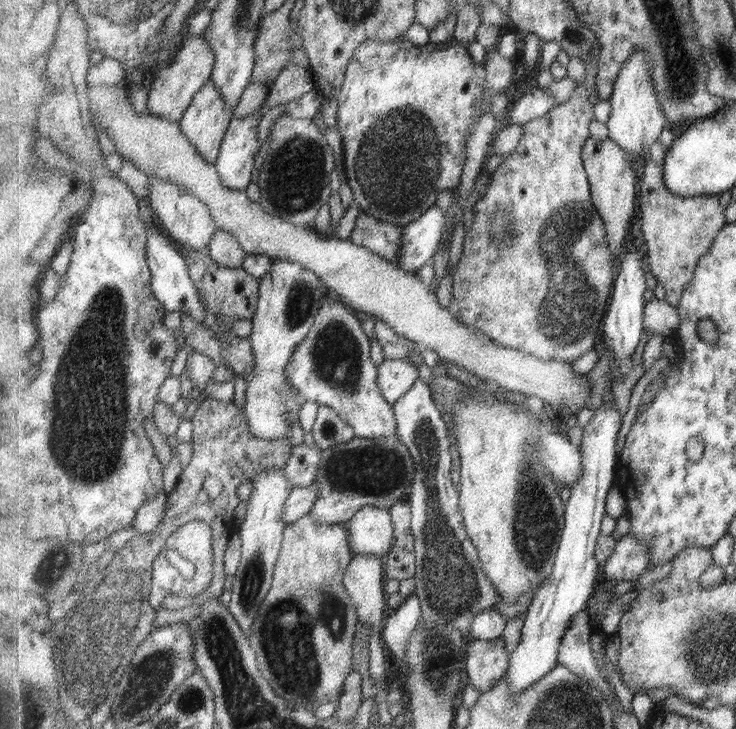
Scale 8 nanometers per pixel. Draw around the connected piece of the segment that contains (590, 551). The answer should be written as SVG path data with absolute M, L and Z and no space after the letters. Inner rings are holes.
M613 397L611 400L613 400L613 405L603 404L597 409L595 417L587 425L583 426L581 441L578 445L583 456L583 473L581 473L579 481L570 488L571 496L566 502L566 525L559 544L554 569L551 576L546 579L532 597L530 606L526 610L520 641L510 654L510 669L505 678L509 686L511 686L510 692L513 695L521 695L529 686L540 682L560 665L558 660L560 647L567 630L569 630L569 626L571 626L571 618L575 614L579 614L581 610L587 609L591 596L596 592L595 584L597 584L597 578L599 578L599 560L595 558L595 544L597 544L597 538L601 535L601 522L605 518L608 494L611 488L615 486L614 481L616 480L618 468L617 446L619 446L619 432L623 428L623 416L621 416L617 402Z

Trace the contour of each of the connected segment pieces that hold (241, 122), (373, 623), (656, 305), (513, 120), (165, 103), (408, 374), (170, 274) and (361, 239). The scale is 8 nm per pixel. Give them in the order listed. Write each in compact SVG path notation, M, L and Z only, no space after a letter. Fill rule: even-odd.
M261 115L234 117L231 121L215 165L226 188L245 191L252 183L251 170L255 169L255 154L260 150L257 132Z
M357 554L351 561L346 570L344 582L347 590L354 599L355 608L357 608L358 620L361 625L369 625L371 634L369 635L369 678L375 685L380 678L385 679L386 668L384 668L384 656L381 647L381 632L384 628L385 618L389 614L386 599L388 594L385 591L386 576L384 574L385 559L373 554Z
M651 298L646 305L645 328L647 336L661 334L669 338L676 337L681 325L681 316L677 307L672 306L665 298Z
M537 88L533 92L523 92L518 100L511 105L510 116L507 117L508 126L527 124L536 118L543 118L555 106L557 106L557 100L547 90Z
M205 32L197 35L187 35L182 41L183 46L175 54L163 70L155 73L155 77L149 84L147 99L147 114L167 117L169 121L181 122L187 107L193 102L195 95L212 80L212 72L217 53L213 51L211 43L207 41Z
M385 359L377 366L377 384L383 397L394 405L415 385L420 374L418 367L407 360Z
M149 196L141 200L141 213L140 215L145 220L148 229L149 240L147 240L147 262L150 263L151 268L151 289L154 291L155 297L158 302L162 304L167 313L181 312L190 314L195 317L197 322L205 320L209 312L205 310L200 295L192 278L190 267L187 266L187 260L184 253L181 251L180 246L167 240L155 226L153 226L153 206L149 202Z
M359 208L354 229L349 239L359 246L397 264L403 250L403 228L382 222Z

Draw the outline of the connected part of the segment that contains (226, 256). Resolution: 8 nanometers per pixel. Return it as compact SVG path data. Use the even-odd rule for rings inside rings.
M222 229L215 234L206 251L217 264L229 268L241 267L248 254L233 234Z

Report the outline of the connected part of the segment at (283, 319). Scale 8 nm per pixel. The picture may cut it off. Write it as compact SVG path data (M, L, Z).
M275 259L269 274L260 279L260 300L257 311L253 315L253 333L249 338L253 344L253 354L255 354L255 371L251 377L247 378L247 401L242 411L246 415L247 426L250 427L251 433L262 440L288 439L294 447L305 441L306 433L297 415L301 412L303 398L289 381L287 366L290 365L299 344L313 329L314 320L322 308L322 303L330 295L325 295L321 283L323 283L322 279L317 272L307 269L302 263L281 259Z

